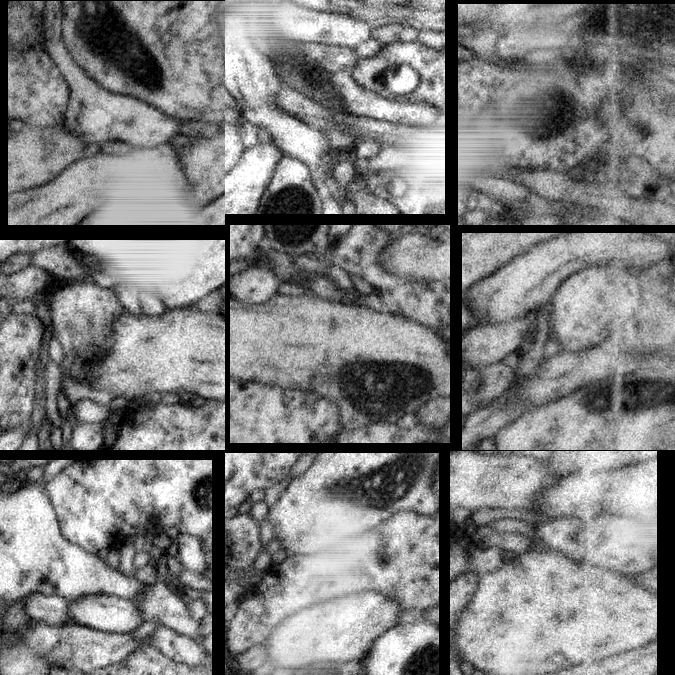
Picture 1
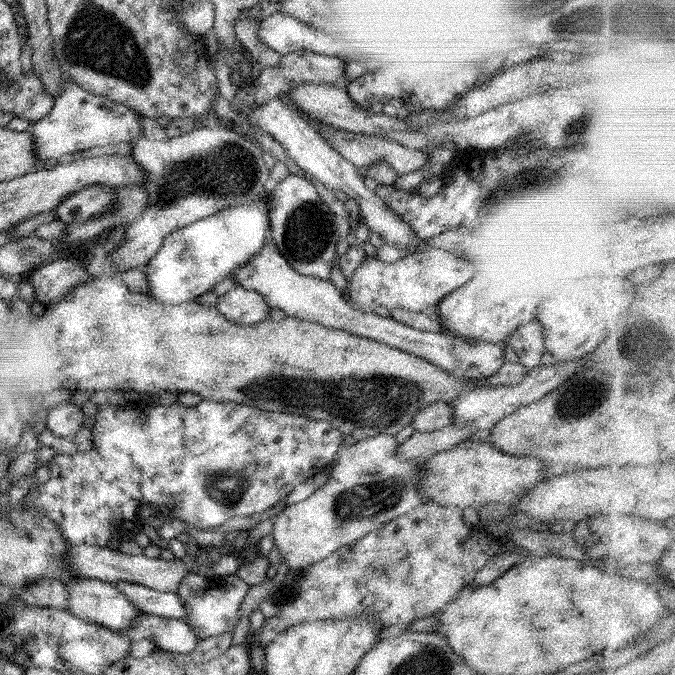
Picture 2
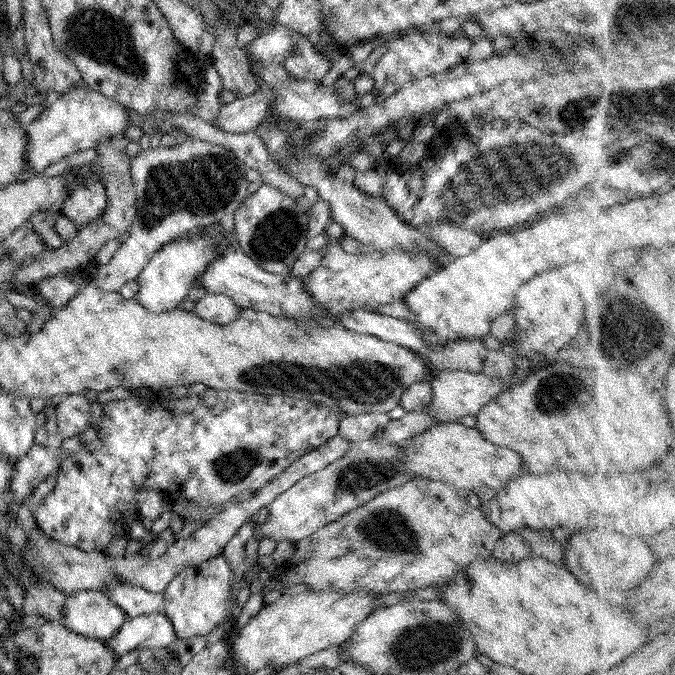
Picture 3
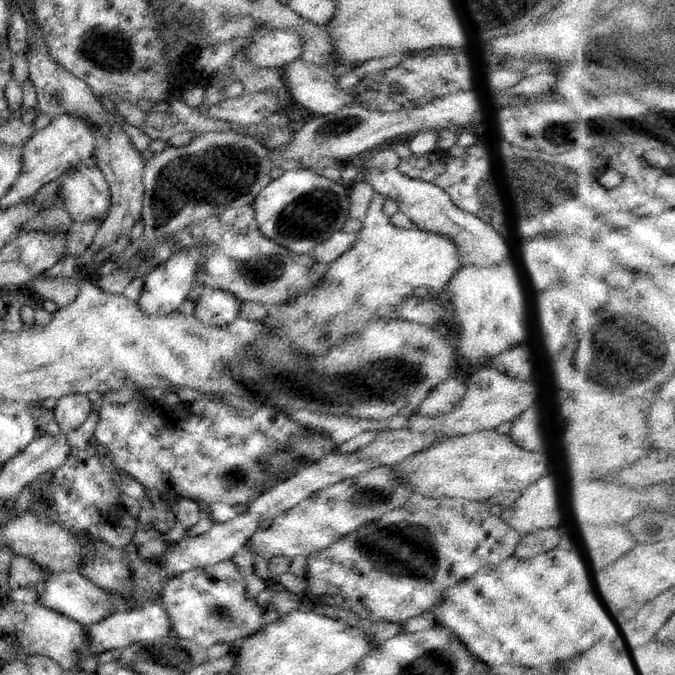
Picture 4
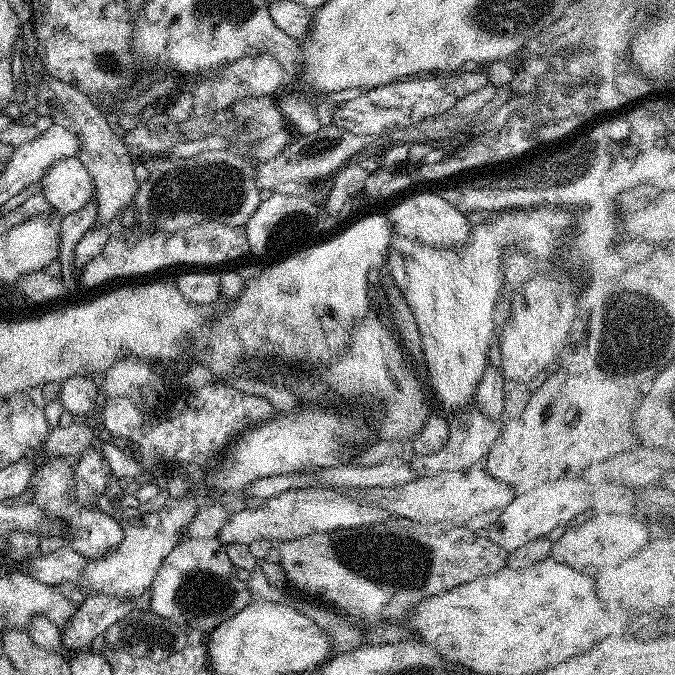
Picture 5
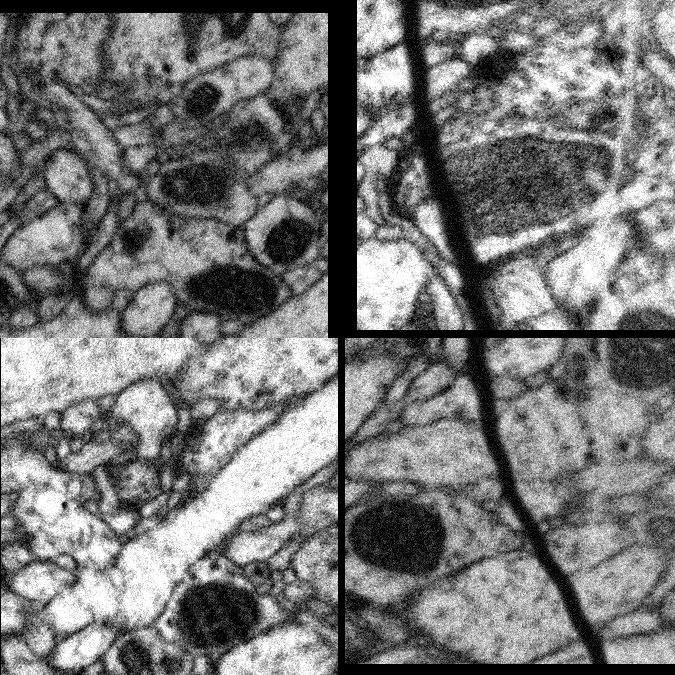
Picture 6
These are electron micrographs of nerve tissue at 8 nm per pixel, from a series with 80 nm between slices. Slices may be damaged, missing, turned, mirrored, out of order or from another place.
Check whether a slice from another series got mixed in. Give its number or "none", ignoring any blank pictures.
none

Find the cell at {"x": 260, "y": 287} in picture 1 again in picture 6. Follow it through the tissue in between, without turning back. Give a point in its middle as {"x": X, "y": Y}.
{"x": 199, "y": 332}

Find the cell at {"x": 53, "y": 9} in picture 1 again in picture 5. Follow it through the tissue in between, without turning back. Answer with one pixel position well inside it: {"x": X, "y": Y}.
{"x": 32, "y": 161}

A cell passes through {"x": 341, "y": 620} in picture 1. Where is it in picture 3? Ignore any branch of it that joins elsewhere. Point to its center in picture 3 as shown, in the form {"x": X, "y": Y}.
{"x": 285, "y": 630}

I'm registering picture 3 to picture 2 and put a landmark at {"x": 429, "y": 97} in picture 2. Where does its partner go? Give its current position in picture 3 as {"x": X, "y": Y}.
{"x": 424, "y": 71}

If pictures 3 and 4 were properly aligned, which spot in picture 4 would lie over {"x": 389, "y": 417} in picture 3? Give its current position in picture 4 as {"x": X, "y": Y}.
{"x": 406, "y": 428}

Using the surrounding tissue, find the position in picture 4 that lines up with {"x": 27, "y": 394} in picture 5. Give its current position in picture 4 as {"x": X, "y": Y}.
{"x": 18, "y": 410}

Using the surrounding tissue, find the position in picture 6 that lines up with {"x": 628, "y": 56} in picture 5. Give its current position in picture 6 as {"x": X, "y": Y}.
{"x": 652, "y": 34}

